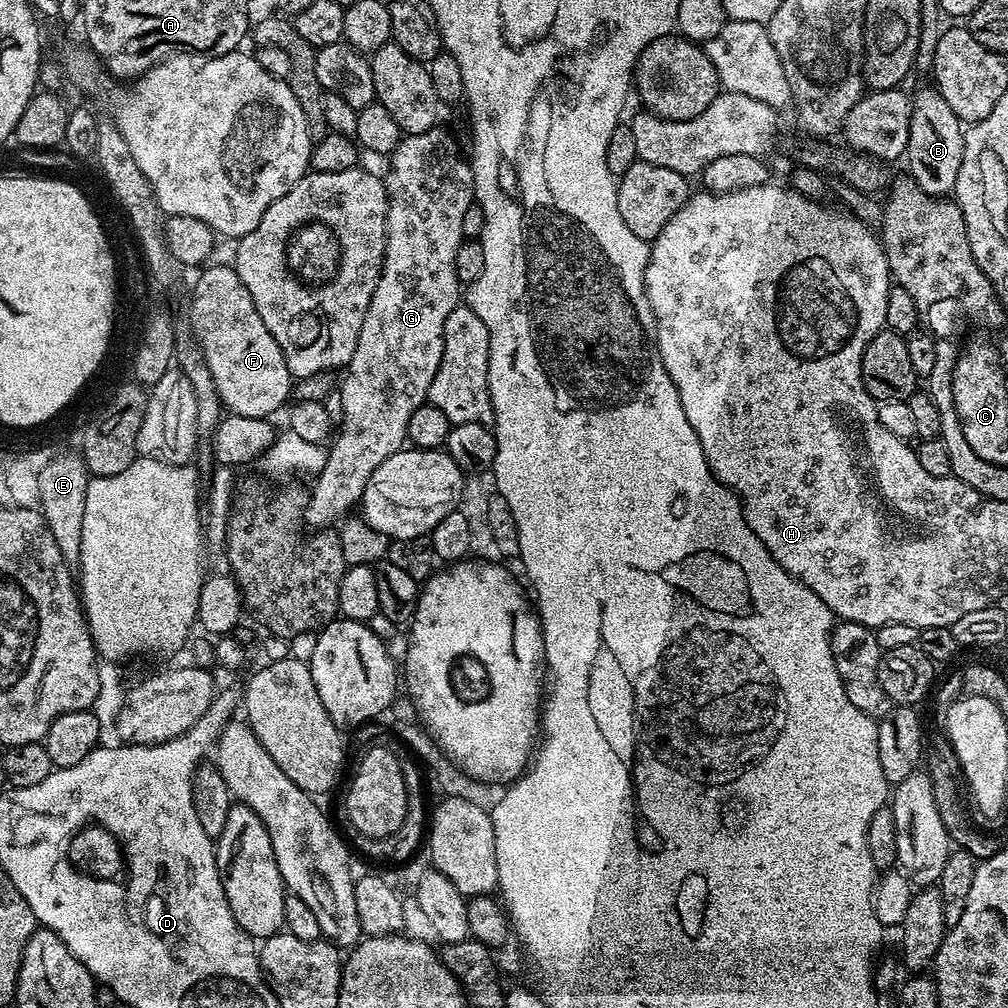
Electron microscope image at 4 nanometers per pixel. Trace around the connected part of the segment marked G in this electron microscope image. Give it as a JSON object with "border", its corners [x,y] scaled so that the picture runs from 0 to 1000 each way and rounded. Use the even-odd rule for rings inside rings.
{"border":[[[434,125],[423,129],[423,133],[401,135],[384,160],[385,175],[380,176],[381,188],[385,190],[381,259],[355,331],[351,355],[345,357],[341,377],[339,373],[335,381],[339,391],[339,419],[324,445],[319,466],[313,469],[310,488],[308,484],[305,489],[302,520],[310,526],[325,526],[340,517],[348,509],[345,507],[358,499],[360,486],[371,466],[402,443],[407,411],[424,398],[427,379],[431,379],[431,371],[435,371],[438,359],[440,320],[458,298],[458,283],[450,272],[450,252],[454,252],[454,244],[462,237],[458,216],[470,200],[468,164],[461,152],[460,155],[456,152],[451,137],[438,127]]]}

